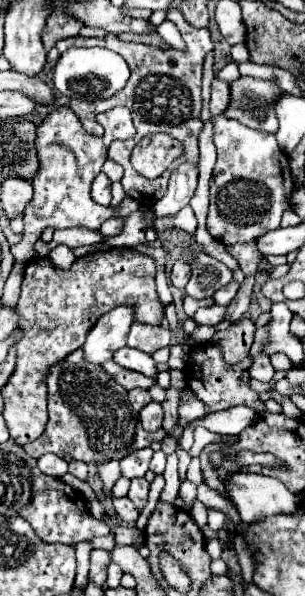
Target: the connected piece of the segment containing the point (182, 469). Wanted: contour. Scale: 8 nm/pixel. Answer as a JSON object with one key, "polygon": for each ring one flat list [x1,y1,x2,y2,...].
{"polygon":[[177,444,175,452,179,460,179,480,183,482,186,478,187,466,189,466,189,463,191,462,191,457,188,451,182,450,179,444]]}

